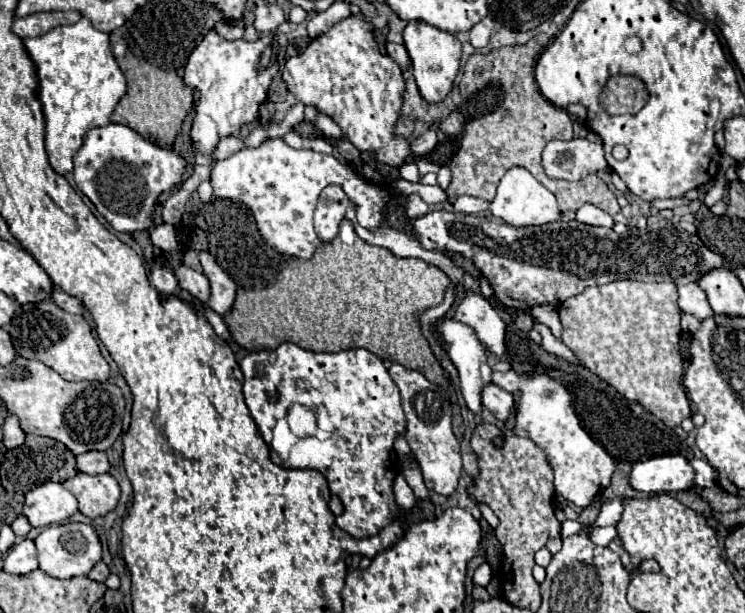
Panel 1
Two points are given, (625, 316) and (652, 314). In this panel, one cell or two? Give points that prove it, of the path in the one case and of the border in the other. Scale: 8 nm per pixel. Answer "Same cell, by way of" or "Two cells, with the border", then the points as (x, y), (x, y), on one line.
Same cell, by way of (638, 319)

